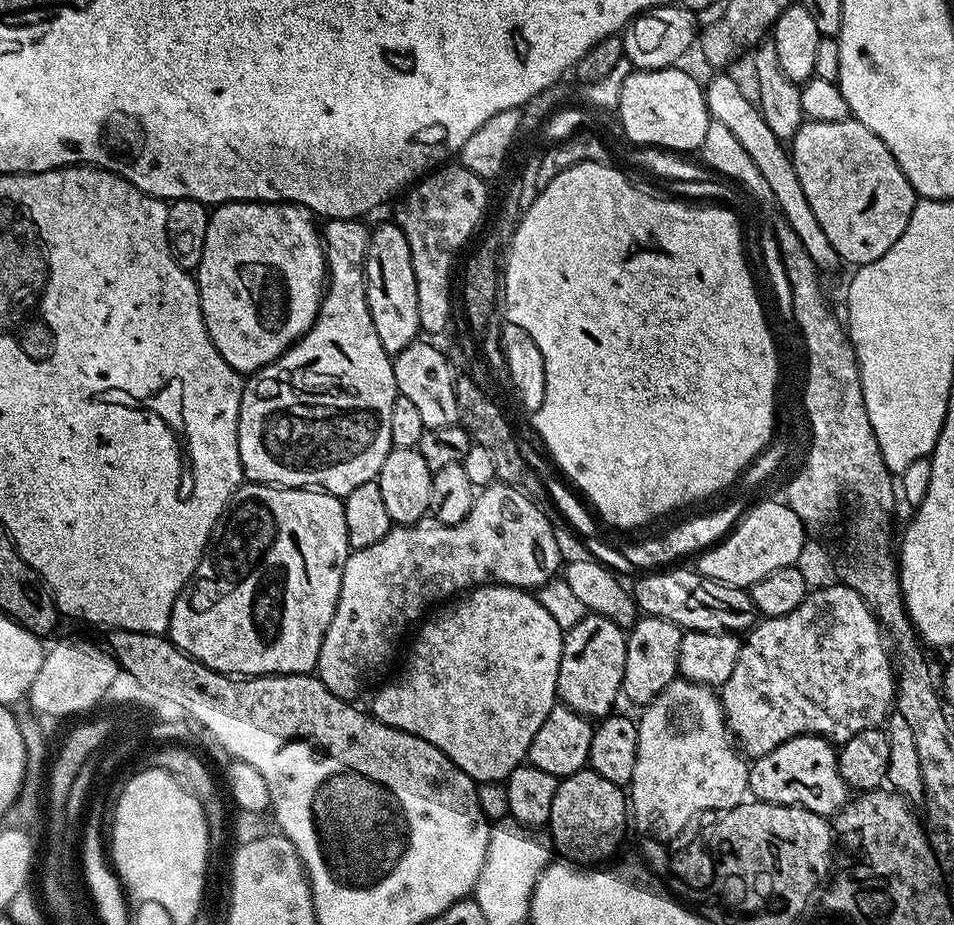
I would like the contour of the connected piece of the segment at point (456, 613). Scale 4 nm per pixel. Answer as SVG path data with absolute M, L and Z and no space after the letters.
M505 584L473 588L440 610L437 616L429 615L419 625L420 633L408 652L400 677L377 690L371 715L386 726L430 742L471 780L507 781L509 774L527 761L534 734L538 734L546 714L558 702L556 683L564 632L531 591L508 588Z

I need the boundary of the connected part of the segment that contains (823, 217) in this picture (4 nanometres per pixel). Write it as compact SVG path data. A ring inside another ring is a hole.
M855 118L842 122L807 121L791 140L790 155L798 182L802 182L802 191L806 193L806 202L810 202L822 234L826 234L830 246L834 246L845 265L874 262L874 258L882 258L882 254L902 238L918 197L890 150L866 125Z

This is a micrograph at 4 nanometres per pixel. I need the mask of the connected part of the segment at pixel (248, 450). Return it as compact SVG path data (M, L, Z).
M363 219L328 220L322 228L324 241L324 258L326 261L326 291L320 302L320 313L312 323L312 329L292 347L288 348L274 363L259 368L244 380L244 393L240 399L240 413L238 414L238 454L244 467L245 481L258 484L274 484L282 488L310 488L322 492L329 492L331 496L345 497L354 490L354 486L362 486L362 482L375 480L380 474L382 462L386 462L388 453L392 451L390 438L390 406L396 397L396 383L392 369L393 357L378 342L378 330L374 330L374 322L370 318L368 299L364 289L364 259L368 249L370 235L369 225L364 225Z

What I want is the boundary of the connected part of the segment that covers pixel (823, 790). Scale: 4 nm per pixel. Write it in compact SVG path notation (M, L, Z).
M799 736L782 742L770 754L757 756L748 770L748 791L757 801L804 807L825 818L835 817L848 803L850 789L838 772L837 749L821 736Z

